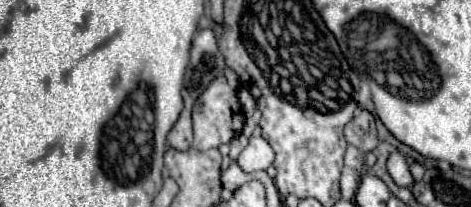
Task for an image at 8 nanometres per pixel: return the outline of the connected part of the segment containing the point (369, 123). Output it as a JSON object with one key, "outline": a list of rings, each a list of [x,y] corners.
{"outline":[[[358,109],[354,119],[346,125],[344,137],[350,145],[358,147],[362,153],[370,153],[378,147],[378,137],[376,137],[376,121],[374,115],[366,109]]]}

